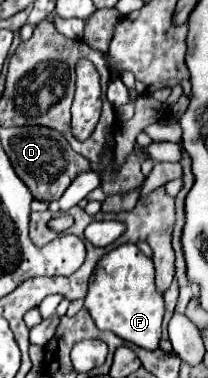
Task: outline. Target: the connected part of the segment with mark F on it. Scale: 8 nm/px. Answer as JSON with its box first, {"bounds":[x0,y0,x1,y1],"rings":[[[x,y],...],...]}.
{"bounds":[84,243,164,349],"rings":[[[134,243],[116,247],[100,257],[94,269],[94,277],[88,283],[84,307],[90,311],[100,331],[112,331],[120,339],[142,349],[158,347],[162,335],[164,299],[154,285],[152,261]]]}

